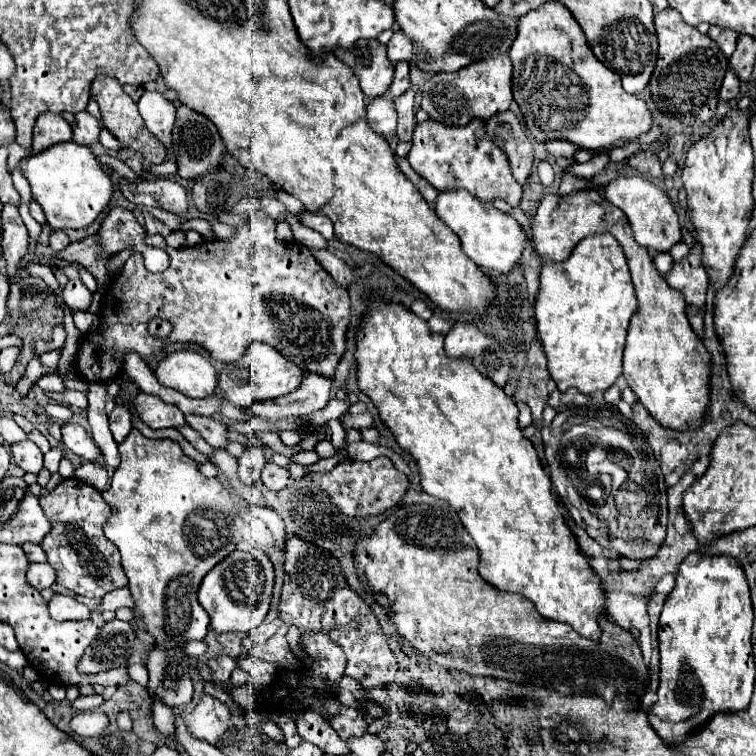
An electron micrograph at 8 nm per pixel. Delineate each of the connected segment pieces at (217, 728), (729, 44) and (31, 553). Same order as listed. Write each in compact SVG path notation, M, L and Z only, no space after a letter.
M204 695L192 713L182 717L188 733L210 745L218 745L230 723L230 709L212 695Z
M710 27L708 35L718 43L718 47L722 49L722 53L726 57L730 57L734 53L738 37L740 37L736 31L732 31L732 29L720 29L720 27Z
M24 543L22 549L24 549L24 553L28 555L28 559L32 563L46 563L46 553L44 553L44 549L40 545L36 545L36 543Z

